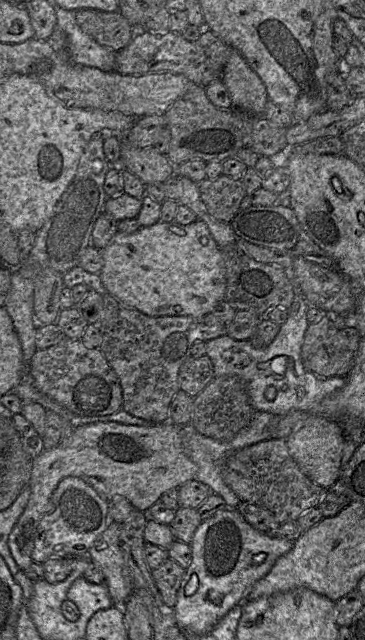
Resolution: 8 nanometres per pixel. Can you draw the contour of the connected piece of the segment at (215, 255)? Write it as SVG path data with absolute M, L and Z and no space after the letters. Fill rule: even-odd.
M202 220L188 225L157 222L133 233L118 232L101 250L101 255L103 268L100 278L108 293L124 305L150 317L204 316L212 313L214 307L225 300L227 280L221 249Z

